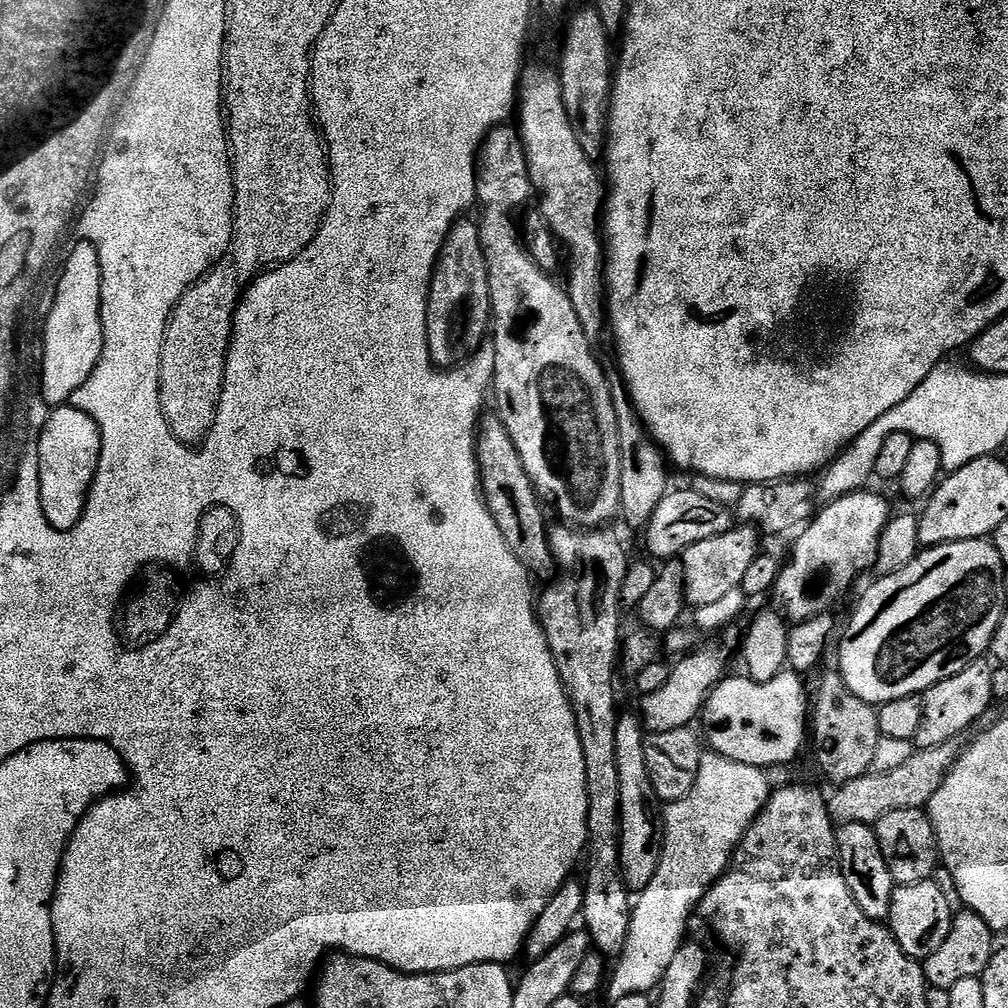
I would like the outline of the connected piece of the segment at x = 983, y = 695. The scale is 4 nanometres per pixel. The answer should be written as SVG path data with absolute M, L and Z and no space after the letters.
M983 659L976 660L966 670L938 682L922 696L922 720L914 741L917 749L933 748L947 740L959 737L960 731L979 714L983 708L993 707L992 668L984 665Z

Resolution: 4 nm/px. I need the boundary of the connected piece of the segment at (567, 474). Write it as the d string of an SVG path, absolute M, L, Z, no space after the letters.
M511 123L499 124L496 128L491 128L487 136L484 137L483 144L480 145L480 155L476 165L476 198L479 207L484 207L484 213L478 216L480 226L480 237L482 238L482 254L486 254L486 270L488 271L488 289L492 295L492 307L490 309L491 319L496 320L496 340L494 347L496 350L496 378L494 381L494 396L496 392L496 408L502 423L513 439L514 446L521 456L522 466L525 467L529 480L536 489L536 494L545 505L553 504L556 512L561 516L565 525L581 530L600 530L612 519L620 516L620 499L622 498L622 466L620 465L620 447L618 446L618 418L614 410L612 401L612 391L608 388L609 377L604 376L604 368L596 361L596 356L592 353L593 341L584 333L582 322L570 302L567 291L560 288L536 265L536 260L524 249L524 244L520 241L520 232L516 229L516 220L512 215L527 202L533 199L534 189L530 170L528 169L528 159L524 153L524 143L520 141L520 133L515 127L511 128Z

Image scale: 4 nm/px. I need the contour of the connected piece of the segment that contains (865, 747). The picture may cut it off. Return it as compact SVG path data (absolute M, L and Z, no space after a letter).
M839 671L826 673L816 688L816 696L814 692L814 703L810 708L810 740L811 743L812 740L816 743L817 766L824 771L826 779L833 780L833 785L839 786L854 778L862 778L868 775L873 767L872 759L876 756L876 747L882 744L876 708L858 698L858 694L851 692L840 677Z

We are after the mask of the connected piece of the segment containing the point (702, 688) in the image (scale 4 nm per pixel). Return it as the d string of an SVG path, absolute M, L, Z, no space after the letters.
M704 648L701 652L693 650L679 657L672 664L672 673L666 686L662 686L662 690L654 690L654 694L639 701L638 712L645 729L654 733L689 727L693 723L691 720L703 713L706 698L725 676L724 652L720 648Z

